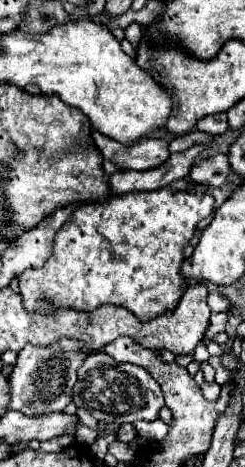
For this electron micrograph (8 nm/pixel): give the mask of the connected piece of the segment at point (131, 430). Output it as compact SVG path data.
M123 423L117 431L117 439L123 443L131 443L135 437L137 437L137 433L135 433L135 427L131 423Z

